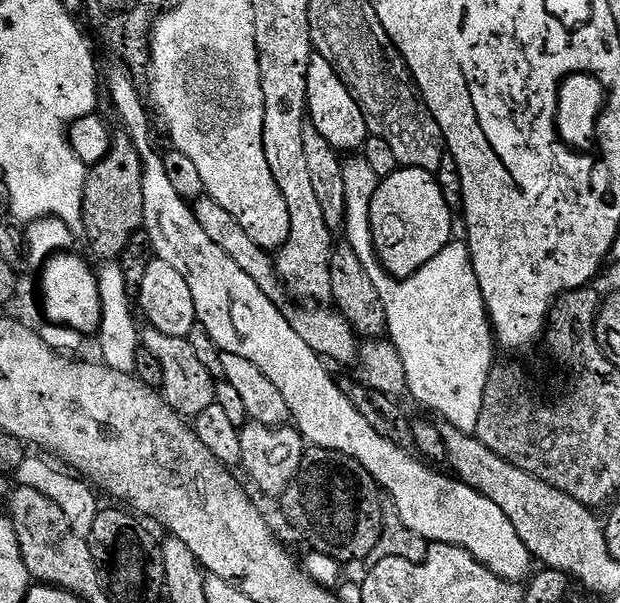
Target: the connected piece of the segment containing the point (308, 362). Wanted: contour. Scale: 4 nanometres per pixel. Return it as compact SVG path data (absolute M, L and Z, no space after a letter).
M115 62L115 65L107 72L107 88L105 84L105 92L111 95L111 104L115 107L115 112L119 115L119 120L123 123L122 131L131 140L131 144L136 148L137 154L140 155L140 160L143 163L143 177L141 178L142 197L144 198L144 218L142 231L147 233L148 245L158 259L169 262L169 266L173 266L173 270L177 270L177 274L181 274L181 278L185 278L186 285L189 286L190 293L193 294L193 306L195 307L195 319L198 327L203 328L209 334L209 338L213 338L213 342L219 347L222 353L237 354L237 358L246 358L248 362L253 362L253 366L257 366L257 370L261 370L261 374L265 374L265 378L269 378L269 382L273 382L273 386L277 386L277 390L281 390L281 398L285 398L285 406L289 406L291 411L291 420L294 427L298 428L299 435L303 437L308 445L316 444L319 450L327 454L338 454L347 457L349 460L355 460L361 466L365 466L365 470L369 470L371 477L379 484L380 489L385 493L386 499L397 510L397 514L401 514L401 522L405 522L405 526L409 526L409 530L413 530L413 534L421 534L421 538L425 538L431 544L452 544L455 547L463 547L477 560L486 566L489 570L493 570L493 574L497 574L503 580L513 580L516 582L523 582L528 579L529 573L532 571L533 557L526 548L525 543L522 542L521 537L517 534L517 530L513 528L513 523L509 522L509 518L505 516L504 511L491 502L489 498L485 498L484 494L473 490L468 484L464 484L462 480L456 478L454 475L446 474L442 476L442 471L436 470L434 467L428 466L422 459L416 458L412 453L405 452L389 442L388 438L381 437L365 422L361 414L354 408L349 398L345 396L339 389L336 377L331 377L327 373L328 365L313 351L309 346L305 346L305 342L301 338L301 334L297 334L297 330L293 330L293 326L287 320L287 313L280 305L269 299L263 293L261 286L257 286L257 282L253 282L253 278L249 278L249 274L245 274L245 270L237 267L237 262L233 262L233 258L229 258L229 254L225 254L225 250L221 250L221 246L217 246L217 242L212 242L209 239L209 234L205 234L205 230L201 230L201 222L197 222L195 217L195 209L188 201L181 198L181 194L177 194L177 190L169 183L169 177L165 174L165 162L161 155L160 149L155 149L155 140L151 137L151 120L147 114L148 105L145 103L145 96L139 93L139 88L135 85L132 69L122 62Z

